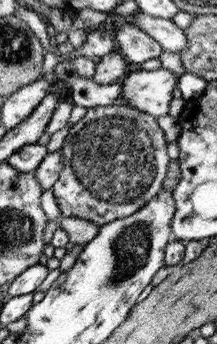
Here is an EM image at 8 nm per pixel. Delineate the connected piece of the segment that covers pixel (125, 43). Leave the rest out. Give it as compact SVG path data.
M125 23L119 28L116 37L120 54L128 63L143 63L149 59L158 59L164 51L153 37L131 23Z

